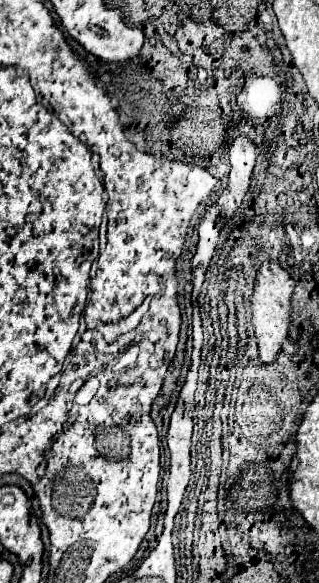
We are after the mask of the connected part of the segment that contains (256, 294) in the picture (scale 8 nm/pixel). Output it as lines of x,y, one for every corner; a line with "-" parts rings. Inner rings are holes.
263,262
255,276
255,288
251,294
251,324
257,336
259,346
259,360
269,364
275,360
277,352
281,350
281,342
287,338
289,332
289,304
293,296
295,280
283,270
277,262

